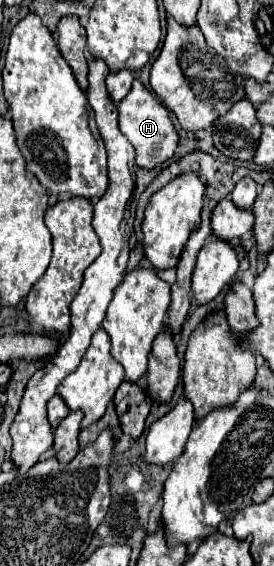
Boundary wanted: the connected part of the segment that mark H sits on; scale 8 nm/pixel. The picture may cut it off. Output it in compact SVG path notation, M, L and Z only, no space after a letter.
M134 79L130 93L118 103L118 123L120 123L120 131L128 137L128 141L136 149L134 163L142 169L154 169L162 165L174 155L178 147L180 135L170 121L168 109L140 83L140 79Z

